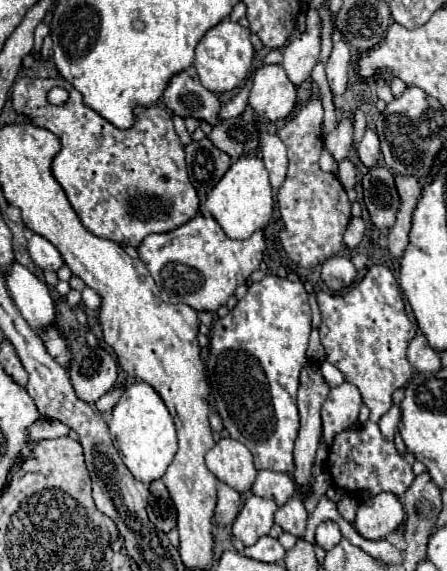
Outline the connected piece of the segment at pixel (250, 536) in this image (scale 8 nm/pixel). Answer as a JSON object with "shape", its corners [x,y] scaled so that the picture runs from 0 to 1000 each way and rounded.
{"shape":[[[559,867],[519,919],[519,937],[546,954],[568,954],[586,937],[600,937],[617,891],[622,884],[609,874]]]}

